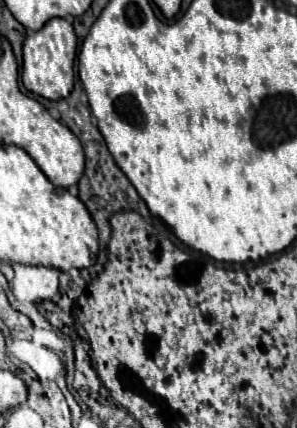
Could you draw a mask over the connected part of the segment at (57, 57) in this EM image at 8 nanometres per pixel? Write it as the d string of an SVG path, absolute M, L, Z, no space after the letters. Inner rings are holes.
M55 17L45 23L43 29L31 33L23 43L23 73L21 81L27 91L45 99L65 99L75 83L75 57L77 57L77 35L67 19Z

